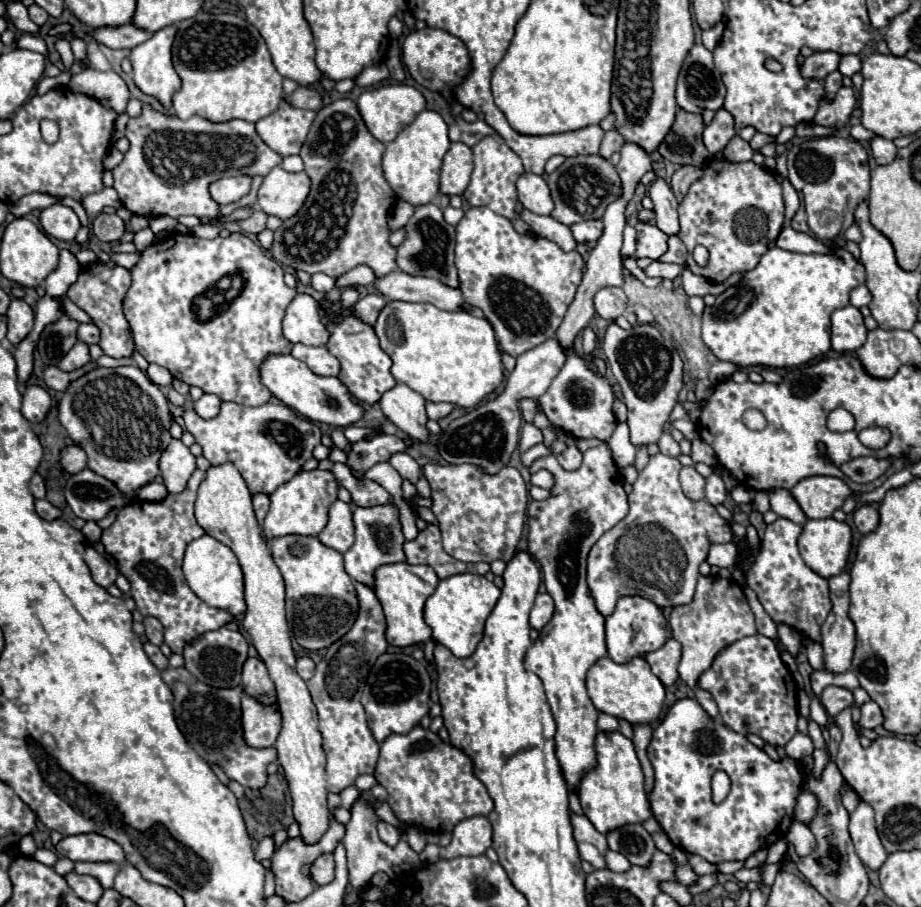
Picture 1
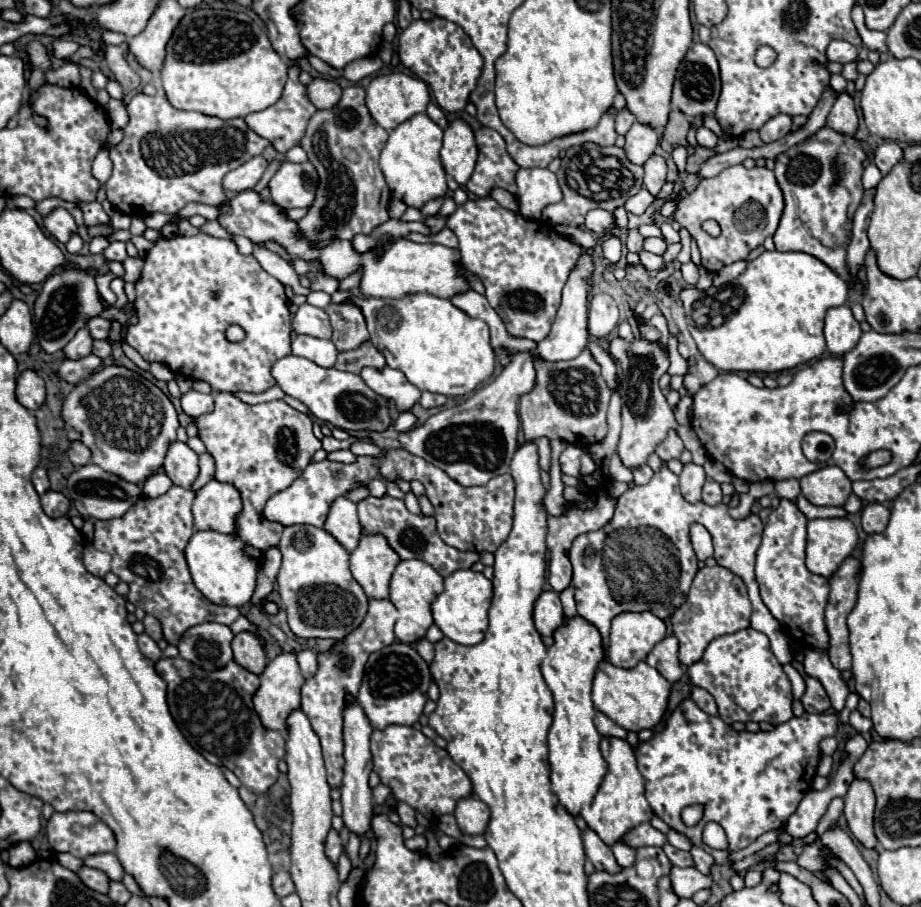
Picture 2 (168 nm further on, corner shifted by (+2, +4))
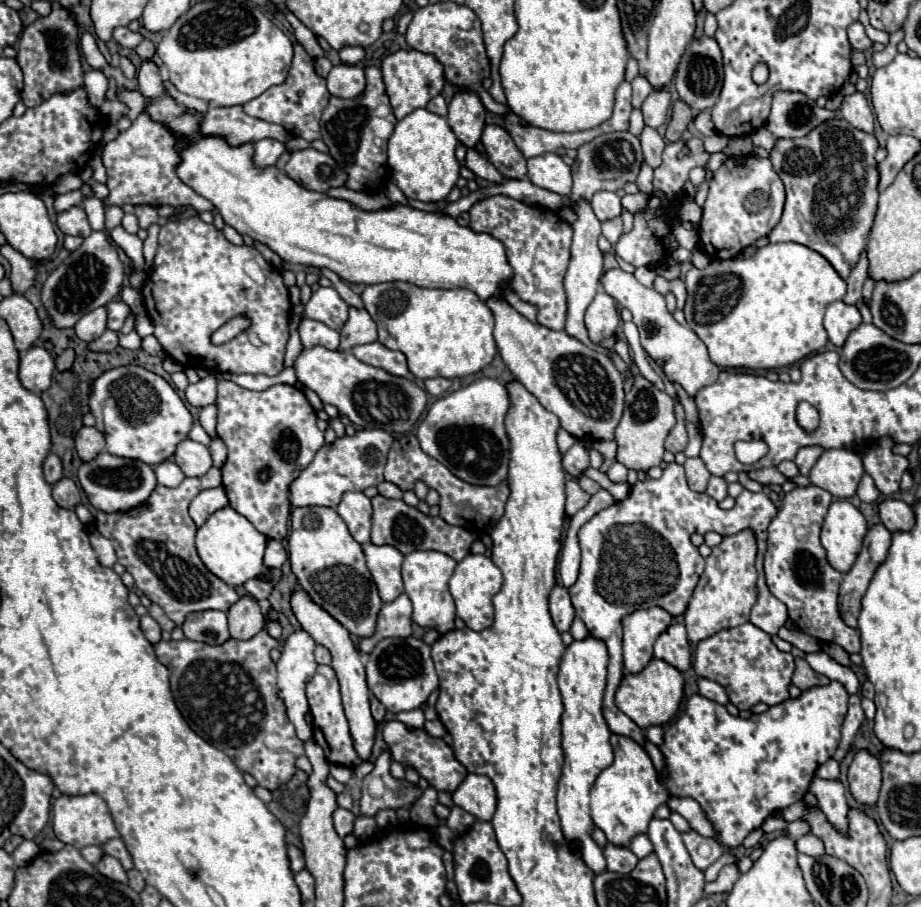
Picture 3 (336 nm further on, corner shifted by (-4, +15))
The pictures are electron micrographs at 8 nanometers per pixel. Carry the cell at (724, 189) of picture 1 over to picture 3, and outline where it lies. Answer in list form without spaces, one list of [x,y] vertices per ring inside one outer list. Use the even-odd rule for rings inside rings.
[[[756,155],[750,157],[730,157],[712,177],[710,181],[710,193],[704,201],[702,207],[702,219],[698,225],[698,235],[700,235],[700,243],[702,249],[712,257],[720,257],[720,259],[730,259],[736,257],[744,247],[756,243],[760,237],[766,237],[776,223],[780,221],[782,215],[782,207],[784,207],[784,185],[780,181],[780,177],[776,175],[776,171],[772,169],[770,159],[762,159]]]

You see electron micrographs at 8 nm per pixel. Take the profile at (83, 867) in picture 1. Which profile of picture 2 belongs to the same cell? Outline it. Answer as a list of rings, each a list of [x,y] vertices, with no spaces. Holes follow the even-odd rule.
[[[94,854],[94,856],[84,858],[84,864],[96,870],[102,870],[110,880],[122,880],[124,868],[114,854]]]

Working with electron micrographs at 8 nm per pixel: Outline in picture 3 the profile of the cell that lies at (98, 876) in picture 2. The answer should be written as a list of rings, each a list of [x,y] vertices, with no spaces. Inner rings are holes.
[[[104,855],[102,861],[96,865],[96,869],[104,875],[104,877],[110,877],[112,881],[118,881],[118,883],[126,883],[128,877],[126,877],[126,871],[124,867],[120,865],[118,859],[110,857],[110,855]]]

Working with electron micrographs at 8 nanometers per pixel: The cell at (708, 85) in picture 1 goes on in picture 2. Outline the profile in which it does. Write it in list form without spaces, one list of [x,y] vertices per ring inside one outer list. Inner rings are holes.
[[[696,42],[678,66],[674,92],[672,92],[672,104],[678,106],[686,116],[698,116],[698,114],[712,116],[716,110],[718,98],[720,98],[720,72],[718,72],[716,56],[710,46]]]

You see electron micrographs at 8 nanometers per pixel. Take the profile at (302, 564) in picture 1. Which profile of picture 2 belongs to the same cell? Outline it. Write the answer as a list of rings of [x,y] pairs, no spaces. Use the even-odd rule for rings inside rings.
[[[286,526],[278,542],[282,566],[278,572],[278,594],[288,614],[288,626],[298,638],[342,640],[360,626],[368,610],[368,598],[348,568],[348,552],[324,528]]]

